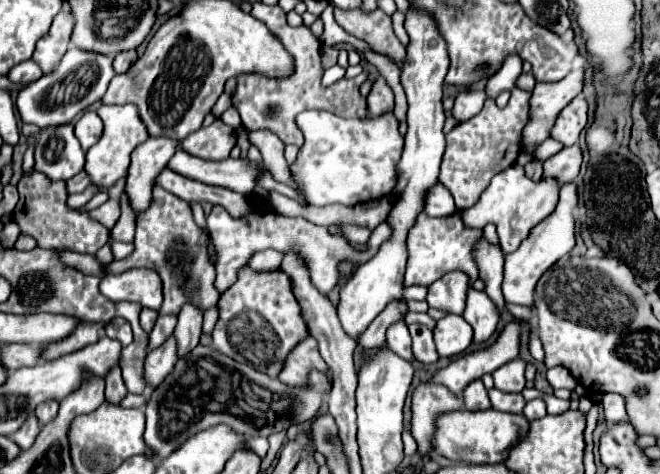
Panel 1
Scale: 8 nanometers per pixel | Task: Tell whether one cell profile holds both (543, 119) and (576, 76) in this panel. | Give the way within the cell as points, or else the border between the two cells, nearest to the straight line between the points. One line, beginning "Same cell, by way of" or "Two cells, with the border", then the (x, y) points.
Same cell, by way of (558, 98)

